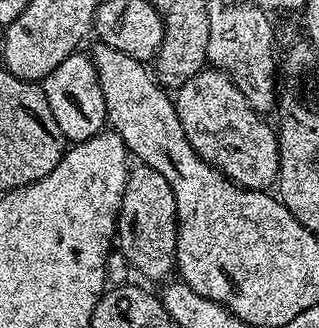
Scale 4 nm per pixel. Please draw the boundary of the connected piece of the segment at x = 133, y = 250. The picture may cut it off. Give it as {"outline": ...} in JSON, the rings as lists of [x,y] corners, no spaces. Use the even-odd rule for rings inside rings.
{"outline":[[[133,164],[128,171],[126,191],[122,195],[116,220],[115,244],[138,272],[152,281],[163,282],[173,276],[176,267],[176,204],[174,191],[163,175],[148,165]]]}

